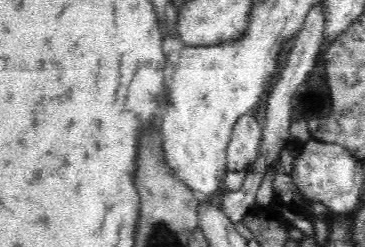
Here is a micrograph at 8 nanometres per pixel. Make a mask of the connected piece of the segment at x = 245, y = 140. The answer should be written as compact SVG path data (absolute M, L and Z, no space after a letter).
M252 112L245 113L233 127L226 153L228 171L246 171L257 159L263 135L262 124Z

